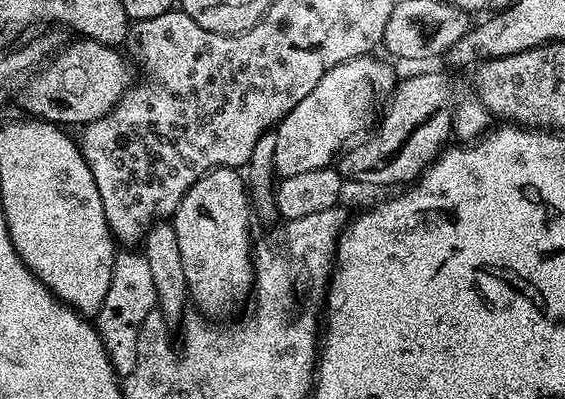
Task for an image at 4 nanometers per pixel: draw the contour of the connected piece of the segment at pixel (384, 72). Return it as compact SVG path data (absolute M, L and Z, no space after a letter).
M366 55L331 67L331 71L327 71L327 75L323 75L323 79L315 83L315 91L307 95L307 99L303 99L303 103L295 106L283 120L277 122L274 167L278 178L299 175L302 171L315 171L334 164L335 158L342 152L343 144L341 145L341 129L333 125L333 116L342 117L345 121L357 121L360 117L369 117L377 105L377 97L385 99L392 94L395 88L395 76L393 77L392 67L388 65L390 62L385 61L380 61L377 55Z

